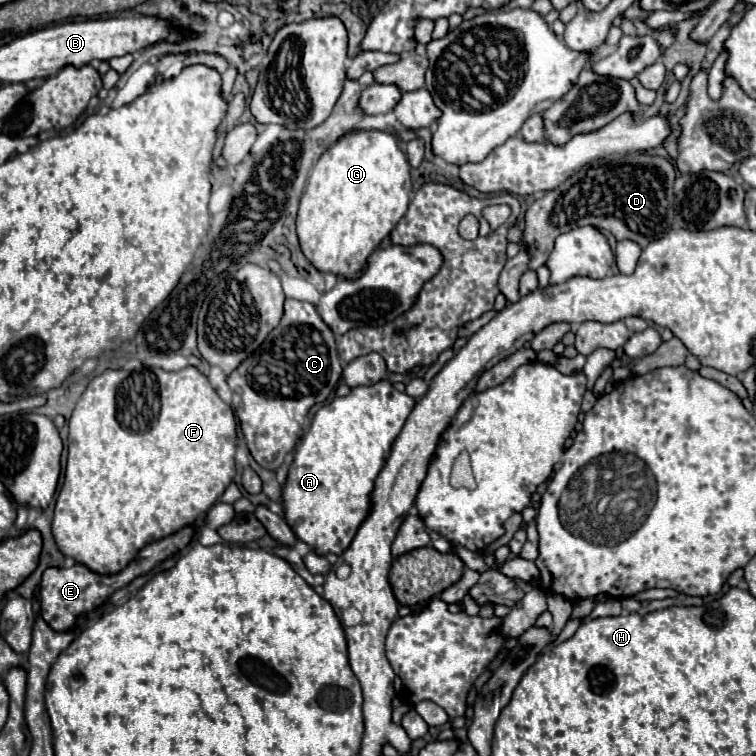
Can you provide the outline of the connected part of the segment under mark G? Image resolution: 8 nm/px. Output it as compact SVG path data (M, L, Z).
M366 131L338 139L314 165L300 199L296 231L304 257L320 273L360 277L368 257L404 217L410 193L410 165L394 135Z

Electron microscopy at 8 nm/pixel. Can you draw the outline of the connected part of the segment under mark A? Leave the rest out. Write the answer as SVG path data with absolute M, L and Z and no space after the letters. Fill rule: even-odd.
M384 379L372 387L354 387L346 397L336 397L332 403L316 411L312 425L302 435L300 447L296 449L282 491L286 523L292 527L294 535L298 535L300 541L314 549L314 553L340 555L344 553L344 549L348 549L360 523L370 511L370 493L374 487L374 479L388 459L390 449L414 405L416 401L410 395L396 391L390 381Z

